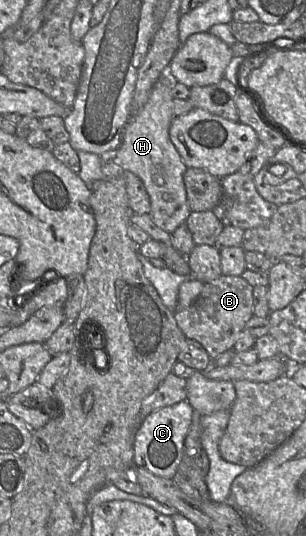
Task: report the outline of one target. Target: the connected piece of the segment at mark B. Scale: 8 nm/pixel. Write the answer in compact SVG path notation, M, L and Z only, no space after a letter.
M221 275L205 283L203 290L186 309L174 311L176 323L187 339L200 343L211 359L232 350L246 323L253 317L253 287L241 276Z

